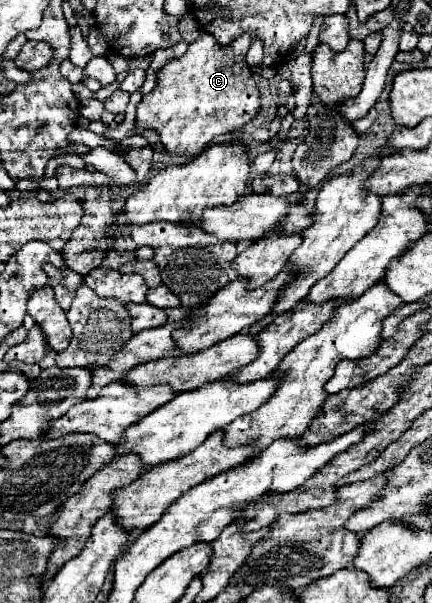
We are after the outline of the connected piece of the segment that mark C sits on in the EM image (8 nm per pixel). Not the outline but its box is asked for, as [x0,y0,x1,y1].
[132,34,262,156]

